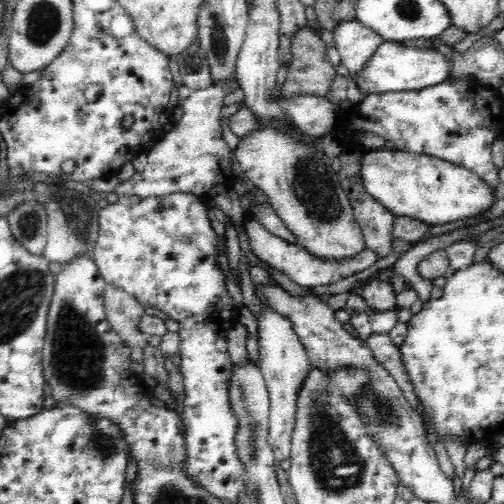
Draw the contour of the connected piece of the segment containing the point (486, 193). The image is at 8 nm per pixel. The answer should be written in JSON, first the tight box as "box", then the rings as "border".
{"box":[360,149,494,225],"border":[[[396,149],[364,151],[360,157],[360,179],[366,193],[392,214],[418,219],[427,225],[446,224],[478,216],[494,204],[494,188],[479,175],[457,163]]]}

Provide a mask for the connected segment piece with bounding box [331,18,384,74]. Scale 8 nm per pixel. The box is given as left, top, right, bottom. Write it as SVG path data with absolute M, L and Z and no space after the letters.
M355 18L338 23L331 33L334 34L334 47L340 53L342 66L346 66L354 74L362 70L364 63L384 42L380 34L376 34Z

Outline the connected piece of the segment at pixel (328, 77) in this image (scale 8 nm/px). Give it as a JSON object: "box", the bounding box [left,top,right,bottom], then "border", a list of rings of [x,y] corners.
{"box":[279,30,337,97],"border":[[[302,30],[298,38],[290,38],[290,54],[292,57],[279,96],[312,94],[324,97],[337,75],[328,59],[324,41],[316,32]]]}

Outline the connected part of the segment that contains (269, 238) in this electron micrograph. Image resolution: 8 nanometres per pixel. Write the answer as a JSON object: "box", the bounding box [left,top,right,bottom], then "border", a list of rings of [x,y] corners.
{"box":[250,227,380,289],"border":[[[255,227],[250,229],[250,243],[254,256],[258,260],[261,260],[260,264],[264,268],[269,266],[272,270],[276,270],[276,272],[284,272],[292,282],[296,282],[300,286],[306,286],[309,289],[315,286],[328,286],[328,284],[332,284],[347,275],[362,272],[362,270],[368,268],[380,259],[377,258],[375,252],[365,248],[356,257],[340,260],[340,262],[334,262],[334,260],[319,260],[319,258],[310,256],[310,253],[306,252],[306,249],[297,243],[289,243],[283,238],[274,236],[270,232]]]}

